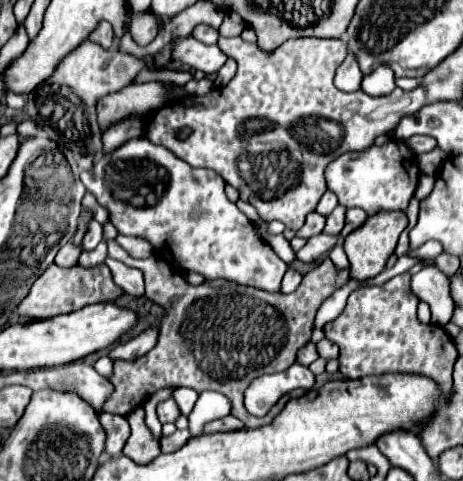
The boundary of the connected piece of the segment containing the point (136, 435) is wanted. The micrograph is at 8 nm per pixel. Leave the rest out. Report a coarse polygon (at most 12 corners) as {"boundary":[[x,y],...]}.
{"boundary":[[143,407],[127,415],[131,437],[123,455],[147,465],[161,453],[145,427]]}

